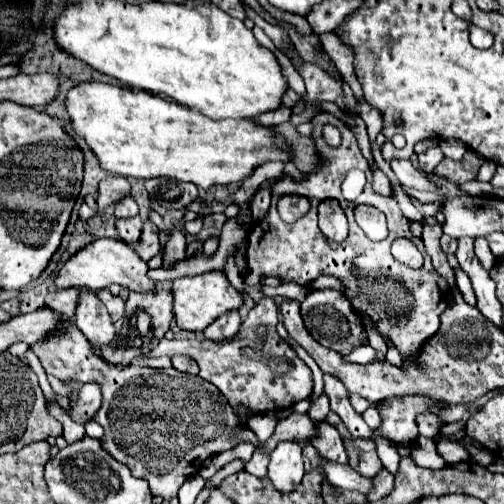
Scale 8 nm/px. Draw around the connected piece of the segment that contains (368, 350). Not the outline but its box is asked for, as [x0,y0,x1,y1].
[344,344,376,364]

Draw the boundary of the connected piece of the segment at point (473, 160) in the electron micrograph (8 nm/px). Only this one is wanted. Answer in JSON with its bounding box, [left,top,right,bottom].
[434,150,486,184]

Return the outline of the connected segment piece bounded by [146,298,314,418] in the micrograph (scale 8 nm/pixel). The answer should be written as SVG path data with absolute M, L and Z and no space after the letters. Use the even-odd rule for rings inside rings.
M262 298L242 322L240 332L234 338L216 342L210 338L194 340L166 340L162 338L156 348L146 356L176 356L188 354L200 366L200 376L212 382L230 402L234 414L240 418L240 408L250 410L252 414L278 414L280 408L290 408L300 400L306 400L312 394L314 380L312 370L296 356L296 352L278 336L278 306L274 298Z

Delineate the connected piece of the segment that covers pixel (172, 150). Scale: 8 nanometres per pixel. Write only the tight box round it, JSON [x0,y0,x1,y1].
[66,82,290,190]

